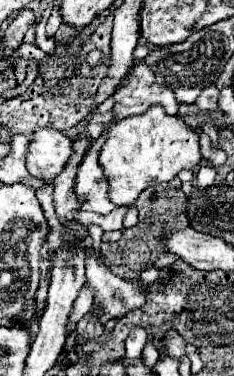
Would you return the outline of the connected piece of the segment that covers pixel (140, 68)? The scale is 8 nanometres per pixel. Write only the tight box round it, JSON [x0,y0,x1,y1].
[113,59,179,121]

